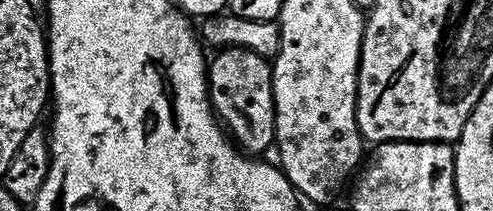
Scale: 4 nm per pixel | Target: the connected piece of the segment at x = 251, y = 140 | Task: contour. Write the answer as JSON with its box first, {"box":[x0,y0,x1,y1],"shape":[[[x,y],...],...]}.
{"box":[207,46,276,156],"shape":[[[226,46],[215,51],[216,59],[207,63],[208,96],[213,111],[222,123],[223,129],[234,139],[241,151],[252,156],[263,155],[263,150],[273,145],[276,137],[276,109],[272,91],[272,67],[269,59],[258,56],[241,46]]]}

